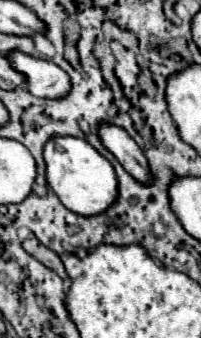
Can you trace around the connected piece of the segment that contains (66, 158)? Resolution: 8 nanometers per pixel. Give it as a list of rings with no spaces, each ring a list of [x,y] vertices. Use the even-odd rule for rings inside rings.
[[[70,136],[50,138],[44,146],[44,162],[48,186],[54,190],[54,194],[68,210],[80,216],[104,212],[118,196],[118,180],[112,164],[82,138]]]

